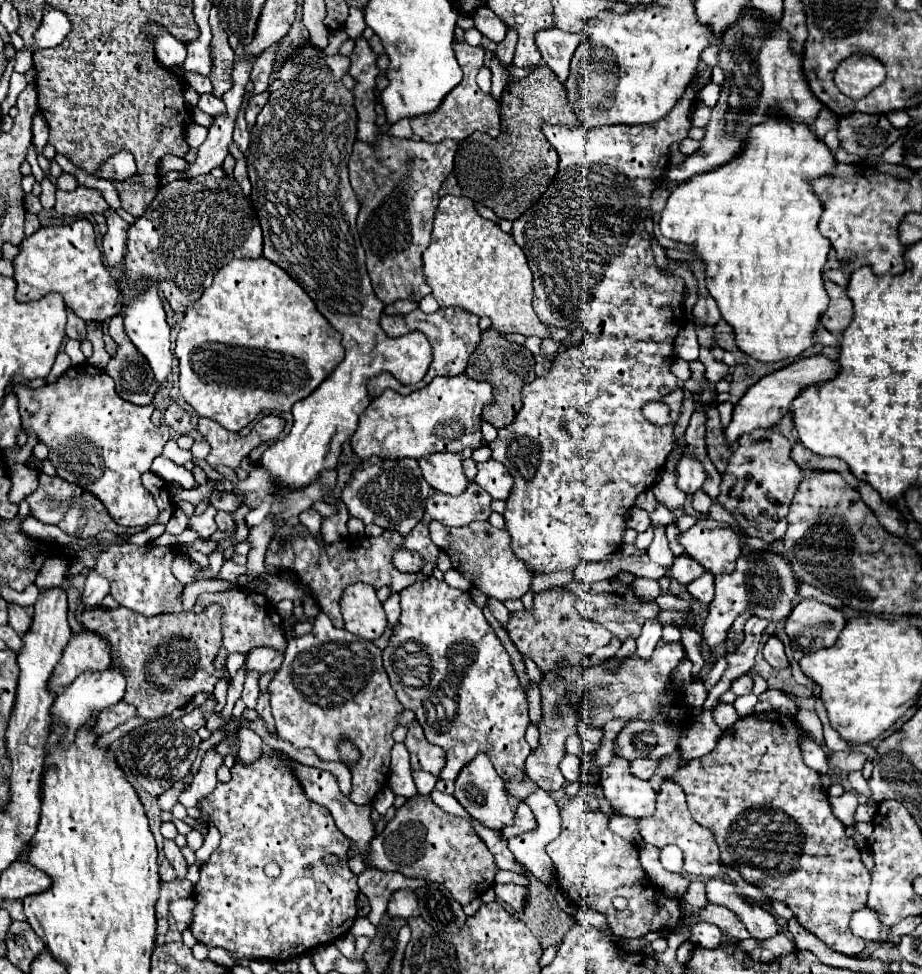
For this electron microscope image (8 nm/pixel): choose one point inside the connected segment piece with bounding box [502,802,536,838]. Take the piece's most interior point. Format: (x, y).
(524, 820)

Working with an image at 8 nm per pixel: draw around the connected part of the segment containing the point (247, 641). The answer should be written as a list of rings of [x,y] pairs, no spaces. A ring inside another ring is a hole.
[[[230,588],[224,592],[204,592],[198,596],[194,604],[194,612],[204,610],[210,604],[220,604],[224,608],[222,614],[222,648],[214,660],[214,668],[226,670],[226,658],[233,652],[240,652],[246,656],[250,650],[268,646],[276,652],[286,652],[286,638],[282,638],[282,618],[276,612],[276,606],[260,592],[250,588]]]

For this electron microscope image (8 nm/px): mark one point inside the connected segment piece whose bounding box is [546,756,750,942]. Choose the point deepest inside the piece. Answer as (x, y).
(593, 865)

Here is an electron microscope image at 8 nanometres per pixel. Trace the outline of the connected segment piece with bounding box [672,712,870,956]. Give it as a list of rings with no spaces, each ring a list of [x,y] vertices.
[[[780,712],[740,718],[734,726],[724,730],[716,748],[702,758],[688,760],[672,780],[686,792],[686,802],[692,818],[714,832],[720,848],[720,858],[734,868],[750,884],[762,888],[766,898],[784,902],[798,922],[816,934],[828,948],[842,954],[860,954],[864,940],[850,932],[850,914],[866,904],[870,888],[870,870],[860,860],[860,850],[854,840],[846,836],[846,826],[836,820],[830,810],[828,796],[822,790],[820,774],[806,768],[798,744],[796,722]]]

